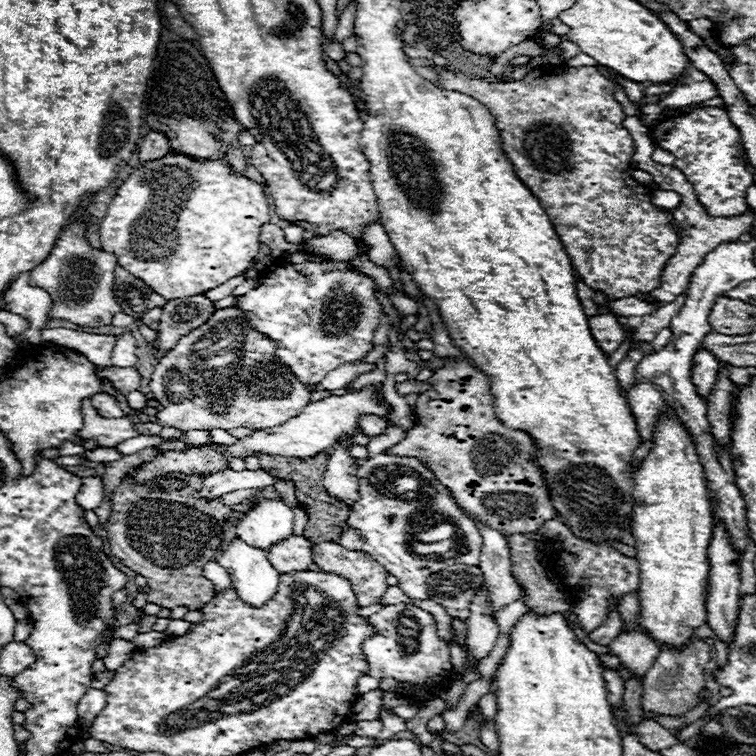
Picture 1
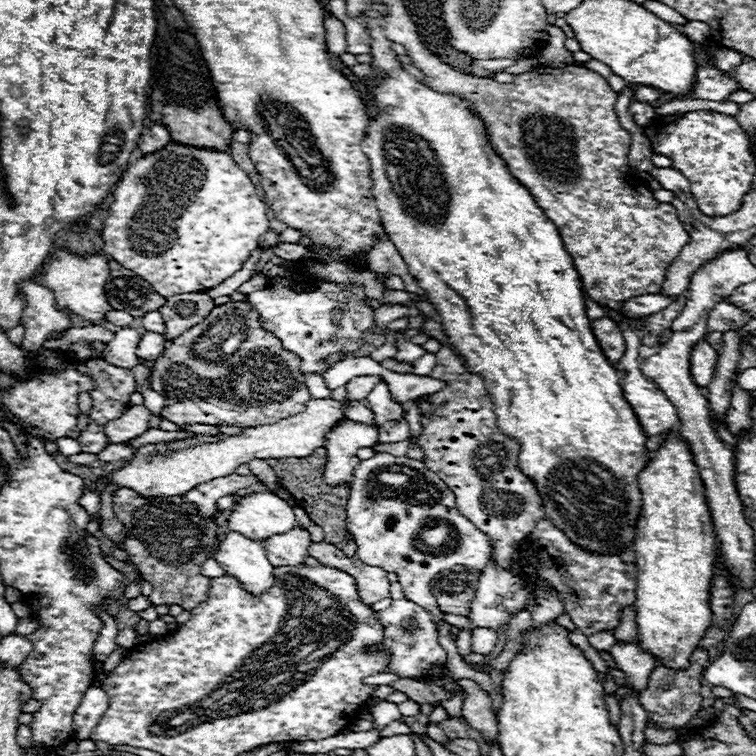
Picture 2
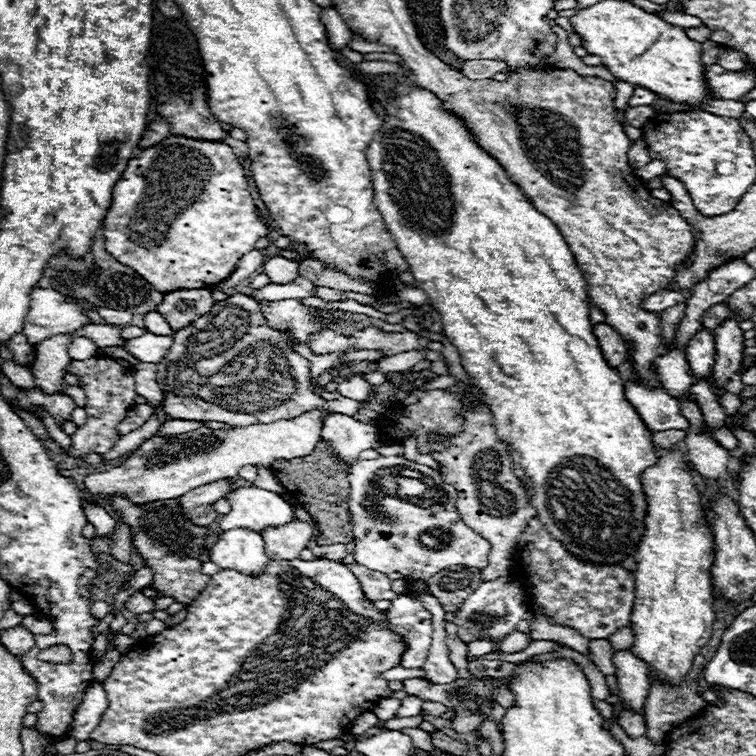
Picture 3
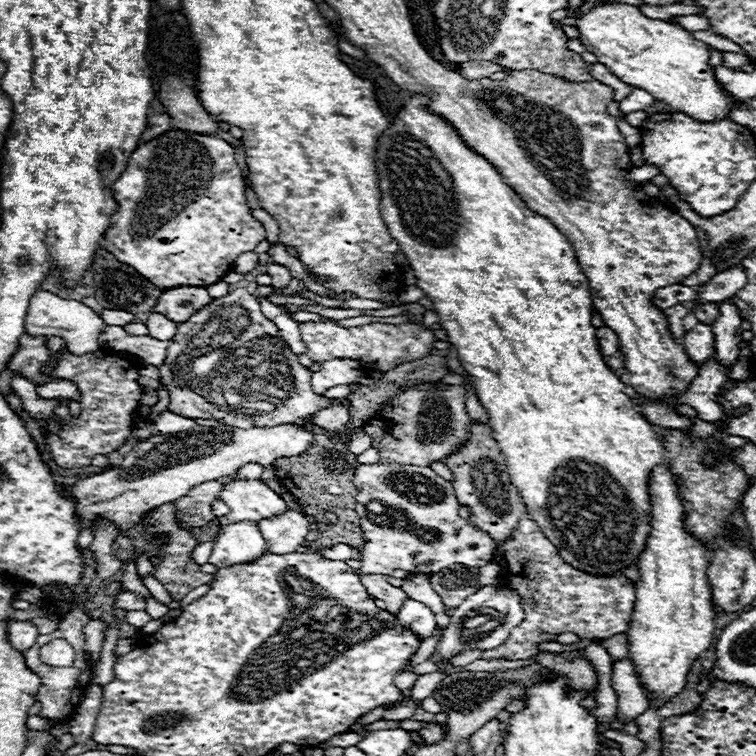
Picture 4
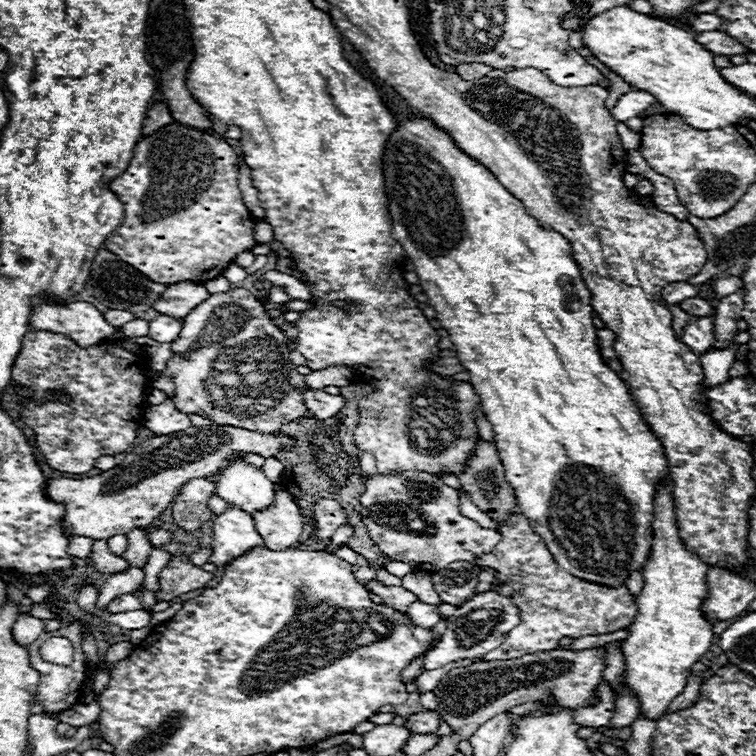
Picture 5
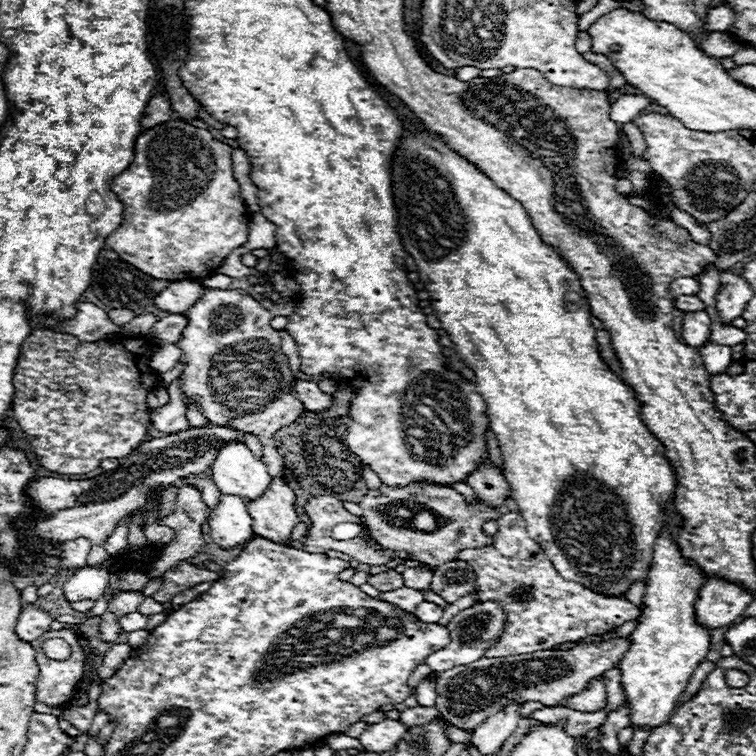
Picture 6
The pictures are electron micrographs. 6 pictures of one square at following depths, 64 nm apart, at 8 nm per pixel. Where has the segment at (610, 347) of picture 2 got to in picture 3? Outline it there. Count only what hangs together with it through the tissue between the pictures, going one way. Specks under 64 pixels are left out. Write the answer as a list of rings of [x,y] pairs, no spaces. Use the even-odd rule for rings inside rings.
[[[596,324],[594,326],[594,336],[598,338],[600,350],[602,350],[606,362],[612,368],[620,366],[626,360],[626,356],[628,356],[626,342],[622,340],[622,336],[610,324]]]

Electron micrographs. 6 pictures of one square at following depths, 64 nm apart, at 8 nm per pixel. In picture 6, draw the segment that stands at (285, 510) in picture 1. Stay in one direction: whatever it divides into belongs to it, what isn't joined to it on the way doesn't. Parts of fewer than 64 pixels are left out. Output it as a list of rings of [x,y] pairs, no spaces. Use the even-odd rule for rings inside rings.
[[[232,442],[226,444],[216,458],[212,482],[220,494],[238,496],[244,502],[250,502],[268,490],[270,476],[264,462],[256,460],[246,444]]]

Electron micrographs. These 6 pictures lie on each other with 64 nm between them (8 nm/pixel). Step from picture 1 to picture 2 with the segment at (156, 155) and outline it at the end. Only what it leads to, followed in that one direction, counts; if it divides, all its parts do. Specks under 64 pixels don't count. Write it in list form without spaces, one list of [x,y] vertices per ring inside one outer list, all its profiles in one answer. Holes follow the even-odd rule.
[[[154,124],[152,128],[146,128],[144,130],[144,134],[142,134],[140,142],[138,142],[138,148],[146,156],[146,154],[154,154],[154,152],[162,150],[168,142],[170,142],[168,128],[164,128],[160,124]]]

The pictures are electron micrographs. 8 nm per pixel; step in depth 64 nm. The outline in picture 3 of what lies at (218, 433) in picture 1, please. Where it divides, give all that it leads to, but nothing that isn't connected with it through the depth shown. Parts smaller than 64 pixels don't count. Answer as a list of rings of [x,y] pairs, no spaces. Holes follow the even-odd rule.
[[[168,420],[166,424],[162,424],[158,428],[158,432],[162,436],[176,436],[176,434],[186,434],[186,432],[192,432],[197,428],[203,426],[204,423],[187,420]]]

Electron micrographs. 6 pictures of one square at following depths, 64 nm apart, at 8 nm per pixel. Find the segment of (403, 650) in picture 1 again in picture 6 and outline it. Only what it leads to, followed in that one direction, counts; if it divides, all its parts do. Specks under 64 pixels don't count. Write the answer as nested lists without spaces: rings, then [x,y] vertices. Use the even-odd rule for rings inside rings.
[[[420,602],[418,606],[416,606],[416,610],[412,612],[420,622],[424,622],[424,624],[432,624],[432,622],[438,622],[440,618],[442,618],[442,614],[444,614],[444,610],[438,606],[438,604],[434,604],[434,602]]]

